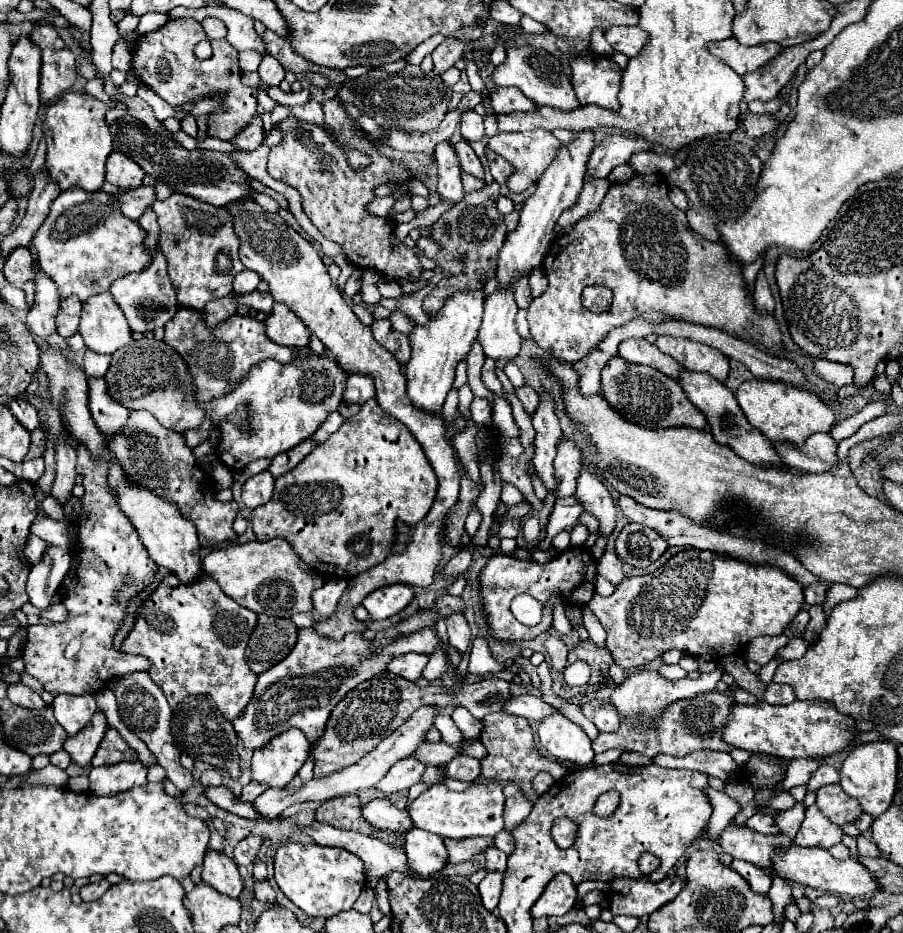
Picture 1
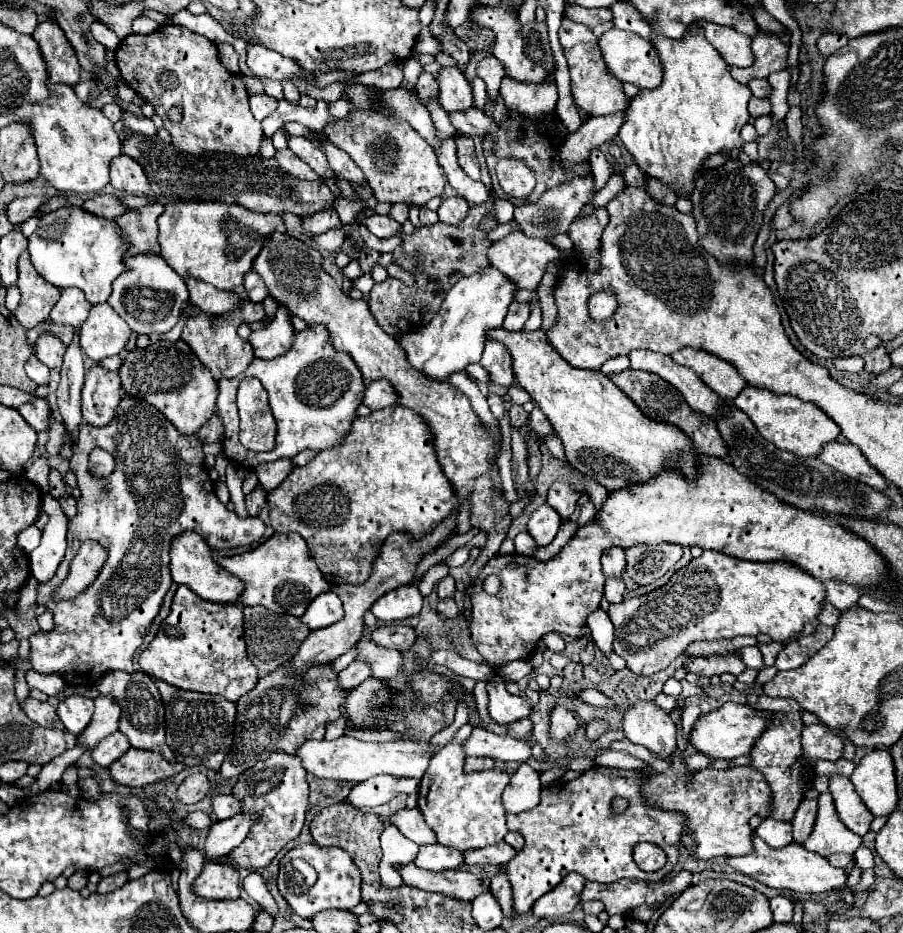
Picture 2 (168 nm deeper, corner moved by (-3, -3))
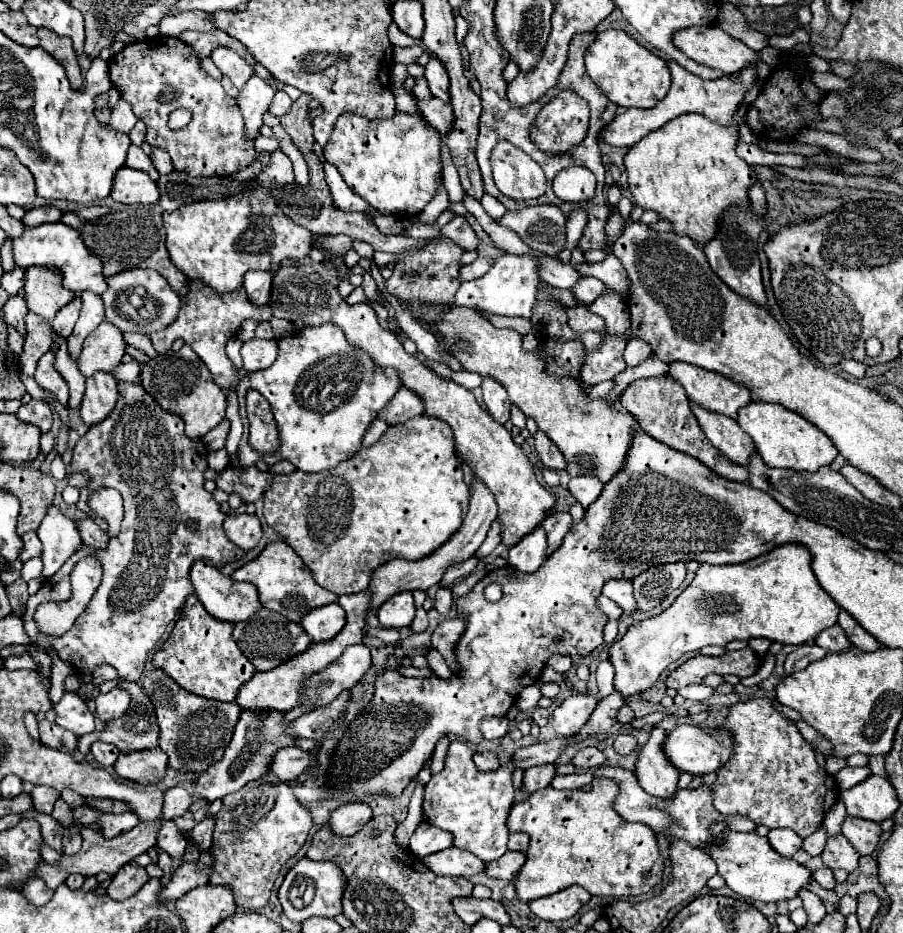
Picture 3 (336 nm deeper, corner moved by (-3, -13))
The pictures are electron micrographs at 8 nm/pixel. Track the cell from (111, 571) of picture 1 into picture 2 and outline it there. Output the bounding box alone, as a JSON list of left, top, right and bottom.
[28,398,266,688]

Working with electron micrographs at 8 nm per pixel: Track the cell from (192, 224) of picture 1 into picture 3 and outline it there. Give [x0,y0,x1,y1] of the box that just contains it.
[162,148,312,294]

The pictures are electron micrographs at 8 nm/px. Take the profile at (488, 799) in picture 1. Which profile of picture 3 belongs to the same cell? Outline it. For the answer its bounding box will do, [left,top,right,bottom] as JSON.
[424,740,514,862]

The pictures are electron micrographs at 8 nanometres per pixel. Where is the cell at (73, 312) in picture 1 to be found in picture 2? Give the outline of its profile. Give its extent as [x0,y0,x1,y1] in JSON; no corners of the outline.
[50,288,92,328]

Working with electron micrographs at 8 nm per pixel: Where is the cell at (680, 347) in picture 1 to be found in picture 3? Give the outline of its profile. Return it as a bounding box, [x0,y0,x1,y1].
[668,362,750,418]

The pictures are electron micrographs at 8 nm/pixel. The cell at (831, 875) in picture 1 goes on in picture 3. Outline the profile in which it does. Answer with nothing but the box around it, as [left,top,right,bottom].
[708,822,812,902]

